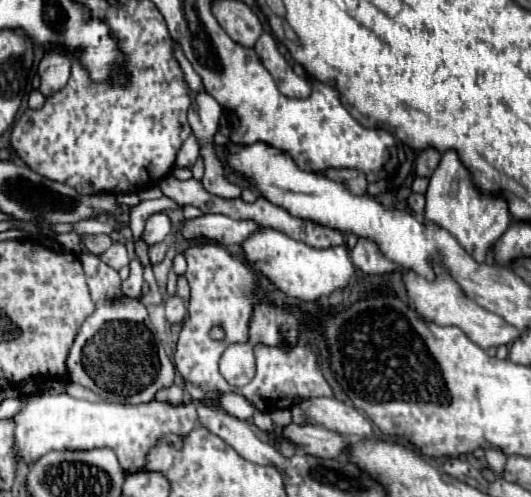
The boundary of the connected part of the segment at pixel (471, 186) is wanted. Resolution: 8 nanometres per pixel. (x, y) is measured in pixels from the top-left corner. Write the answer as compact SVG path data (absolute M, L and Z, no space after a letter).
M456 150L444 152L438 168L430 178L426 192L424 220L430 220L448 230L476 260L484 260L486 250L506 232L510 226L508 202L504 196L490 196L476 188L470 170L462 164Z

